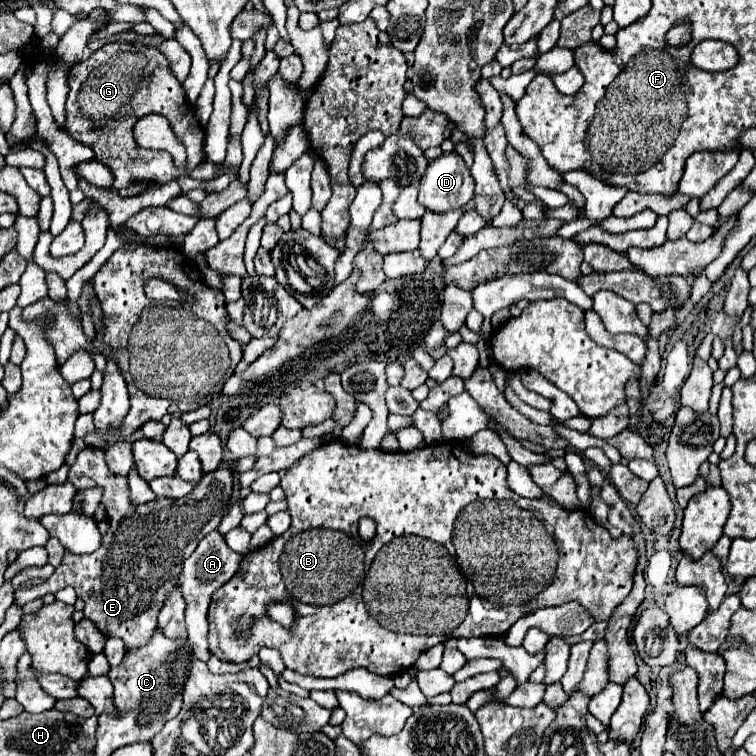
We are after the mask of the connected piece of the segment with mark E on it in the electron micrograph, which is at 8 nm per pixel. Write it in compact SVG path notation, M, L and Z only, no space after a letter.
M86 447L84 451L78 453L76 463L68 471L68 479L76 489L90 489L90 487L100 487L102 493L102 505L106 507L108 515L108 533L102 537L102 547L90 555L74 555L74 553L64 553L62 563L54 569L52 577L38 587L32 589L18 589L16 591L16 603L24 605L32 599L38 599L46 593L56 593L64 589L64 585L72 585L76 589L76 595L86 603L84 605L84 617L96 623L96 627L106 635L106 637L120 637L128 649L132 647L142 647L150 641L154 629L158 627L158 613L162 609L162 603L166 595L172 591L172 587L178 583L178 575L182 571L182 563L190 553L196 549L198 541L214 531L220 525L220 519L228 511L228 501L232 493L232 471L228 467L220 467L214 473L206 473L200 481L208 483L198 483L186 497L182 499L154 499L144 505L132 505L130 501L130 489L126 477L116 477L104 461L104 453L96 447Z

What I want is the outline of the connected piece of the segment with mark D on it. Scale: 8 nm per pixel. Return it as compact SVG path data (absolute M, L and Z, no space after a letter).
M444 153L442 157L430 161L430 167L426 169L426 173L420 179L420 187L418 187L420 195L418 195L418 203L422 207L426 207L426 211L432 213L446 213L452 209L462 209L462 205L470 203L472 195L474 195L474 179L468 171L468 167L464 165L464 159L458 153Z

